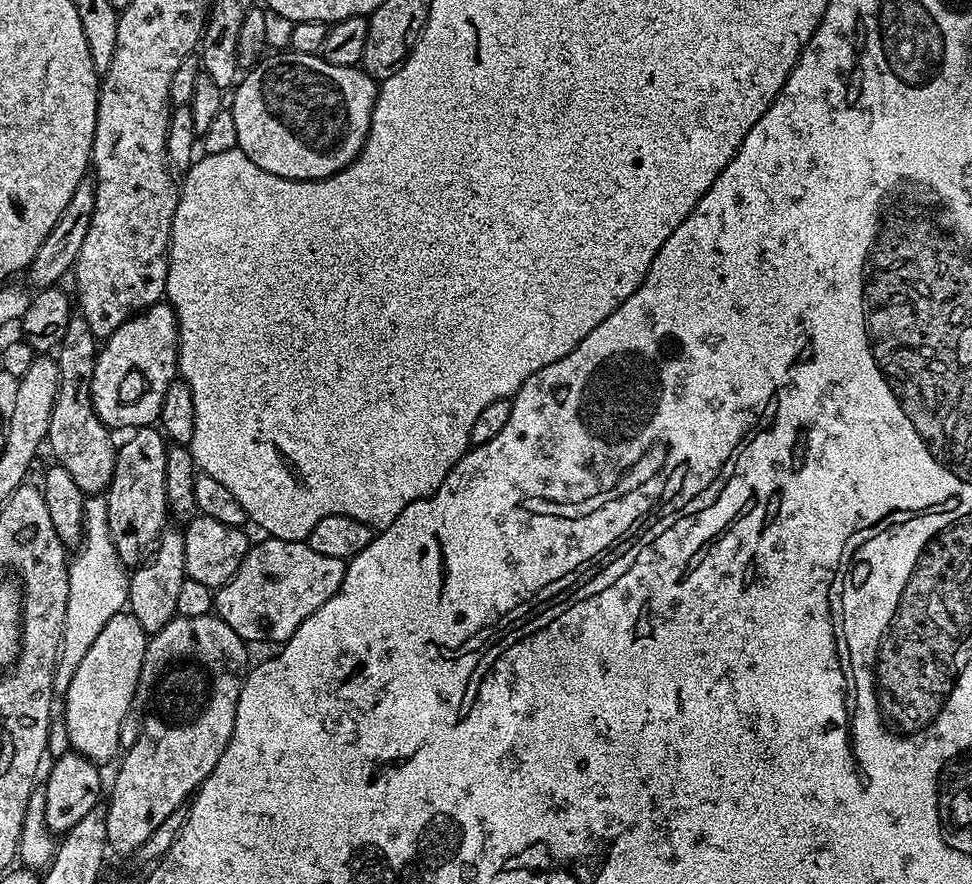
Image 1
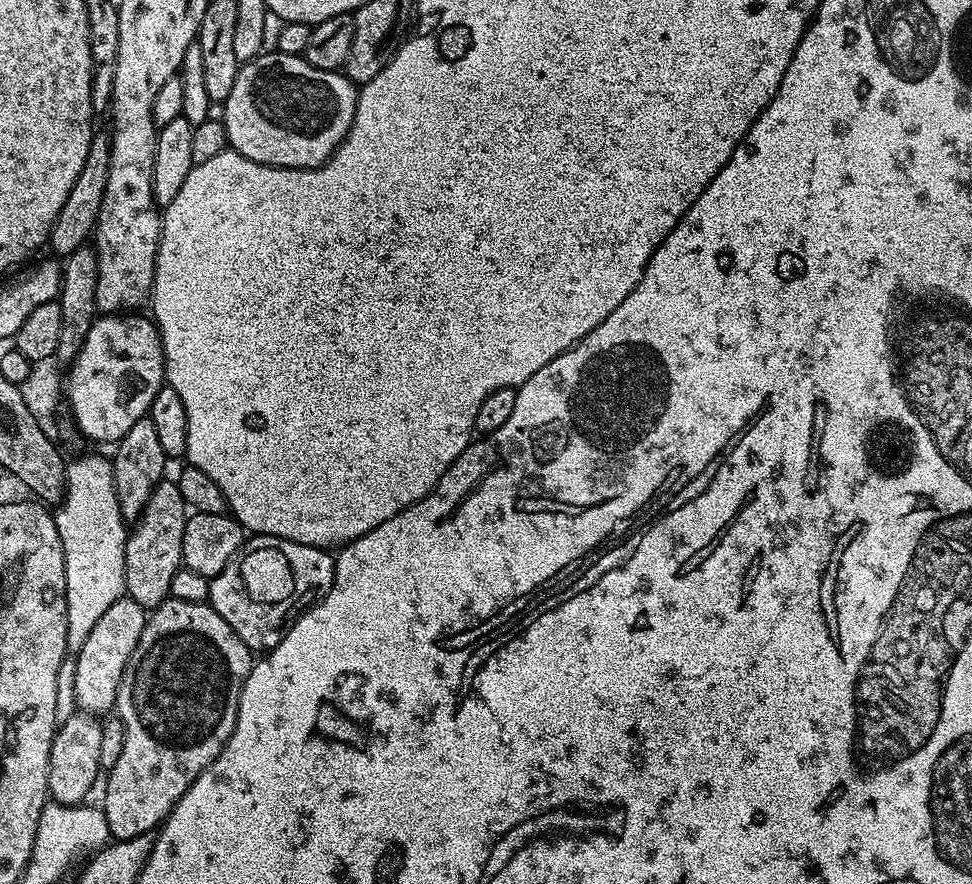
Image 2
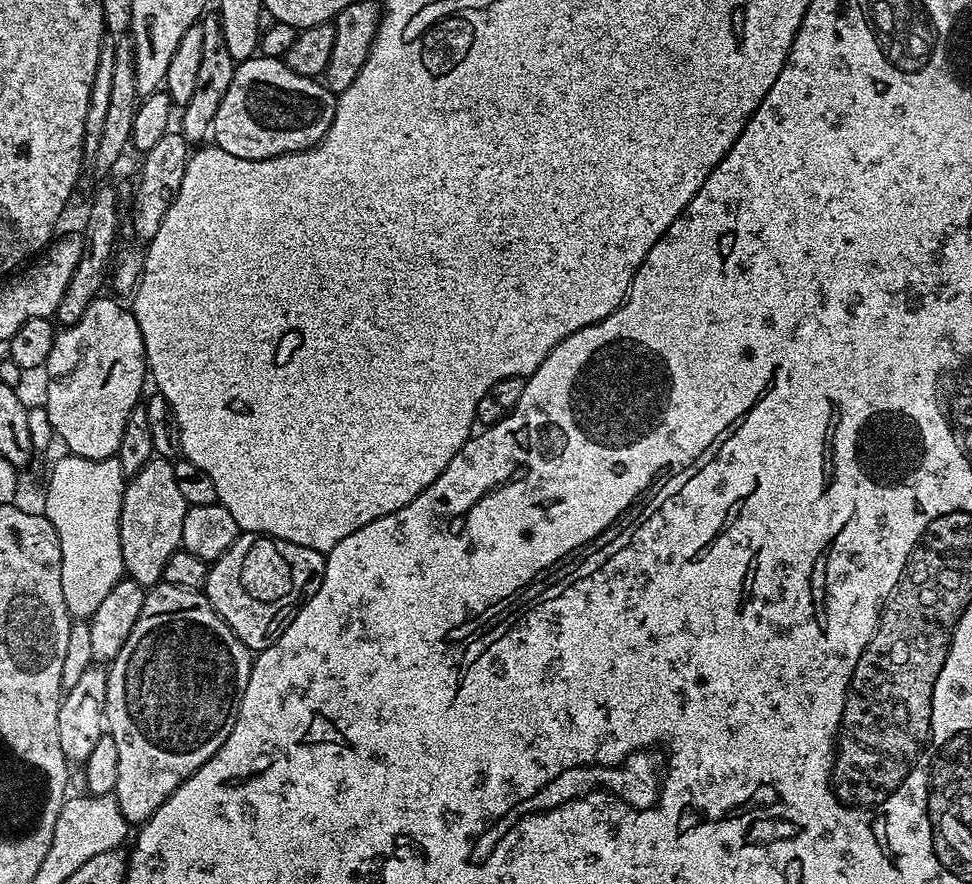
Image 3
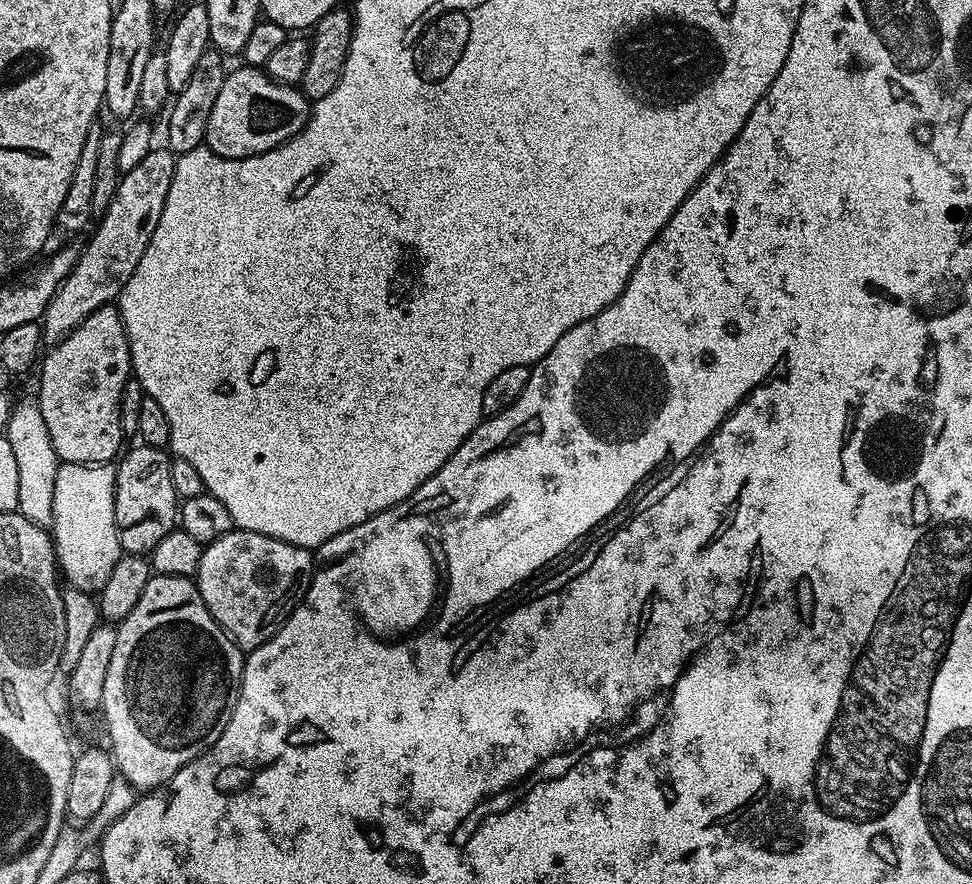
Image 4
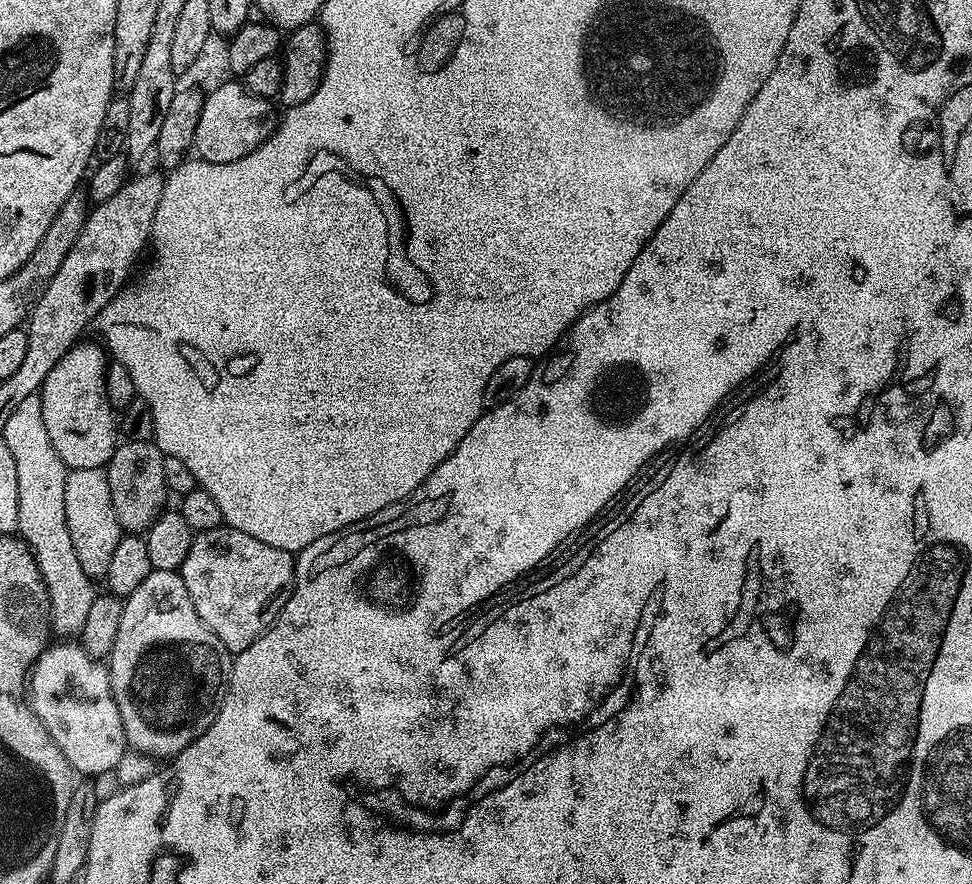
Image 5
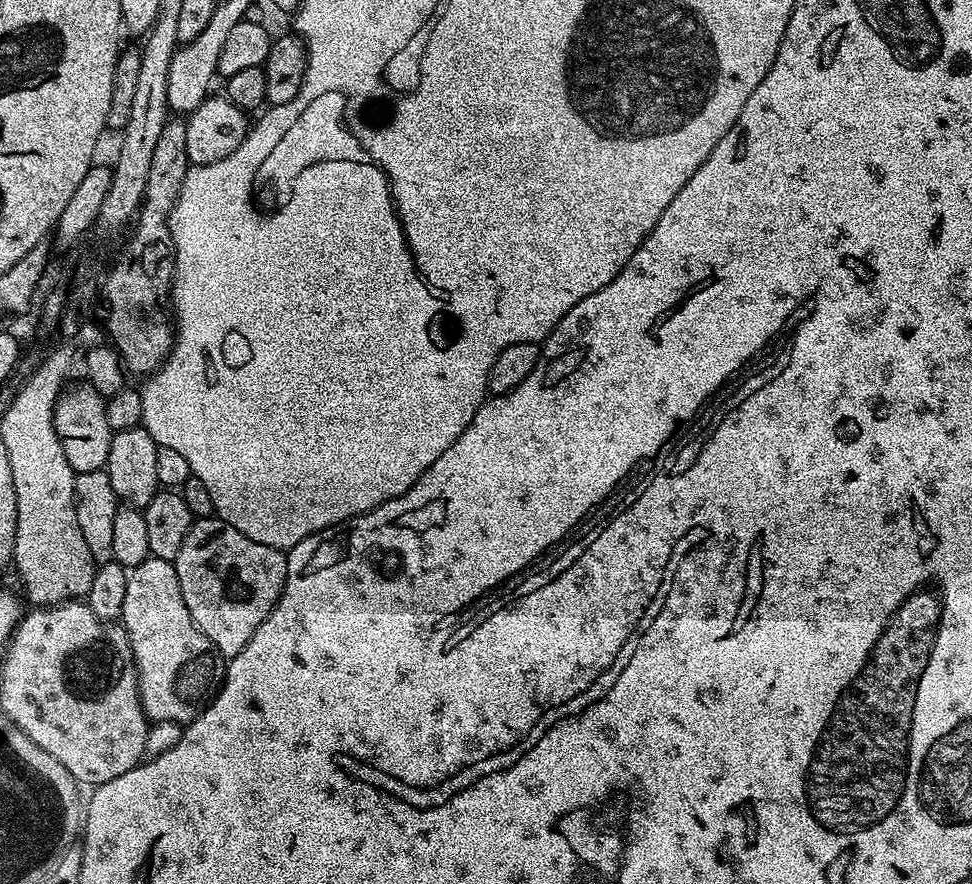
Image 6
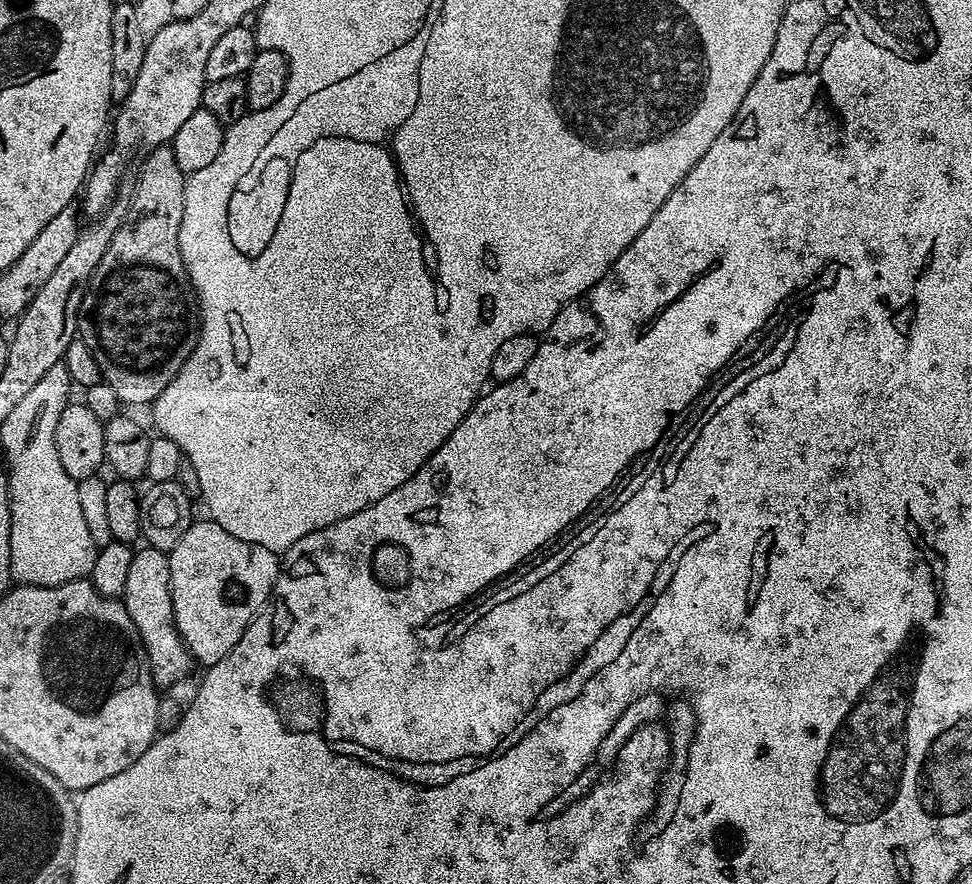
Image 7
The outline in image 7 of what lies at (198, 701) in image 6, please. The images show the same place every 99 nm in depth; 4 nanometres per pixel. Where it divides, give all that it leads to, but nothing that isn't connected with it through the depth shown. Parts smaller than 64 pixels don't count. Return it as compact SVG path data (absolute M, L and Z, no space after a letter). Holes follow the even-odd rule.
M147 546L141 549L141 552L140 549L133 551L122 599L144 643L152 667L152 676L156 679L157 685L164 686L174 683L179 676L186 675L188 667L193 667L194 661L180 637L180 631L176 628L172 609L169 553Z

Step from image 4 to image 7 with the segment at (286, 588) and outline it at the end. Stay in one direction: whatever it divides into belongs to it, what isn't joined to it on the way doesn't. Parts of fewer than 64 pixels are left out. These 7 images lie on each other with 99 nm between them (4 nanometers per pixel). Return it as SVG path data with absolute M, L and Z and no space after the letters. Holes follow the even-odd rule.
M211 518L197 519L182 534L182 542L174 546L168 557L170 562L170 586L172 587L172 609L180 637L197 665L211 666L222 662L230 650L242 638L252 624L252 619L271 601L276 591L276 580L280 576L282 560L266 546L254 546L254 542L242 542L234 538L230 530L222 530Z

